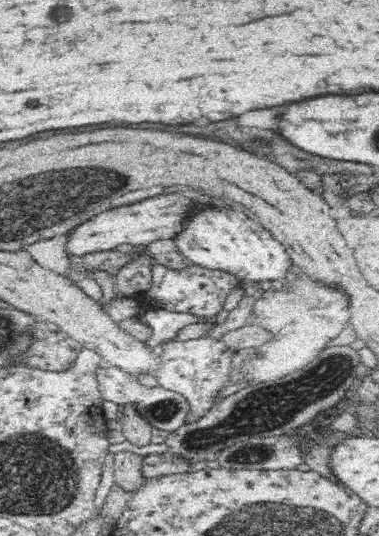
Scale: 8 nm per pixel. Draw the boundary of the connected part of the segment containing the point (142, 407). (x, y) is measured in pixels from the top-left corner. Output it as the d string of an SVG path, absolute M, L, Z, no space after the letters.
M124 373L124 403L136 405L138 412L154 427L169 432L184 424L190 411L190 407L180 394L166 391L162 387L148 389L134 381L128 383L126 373Z

